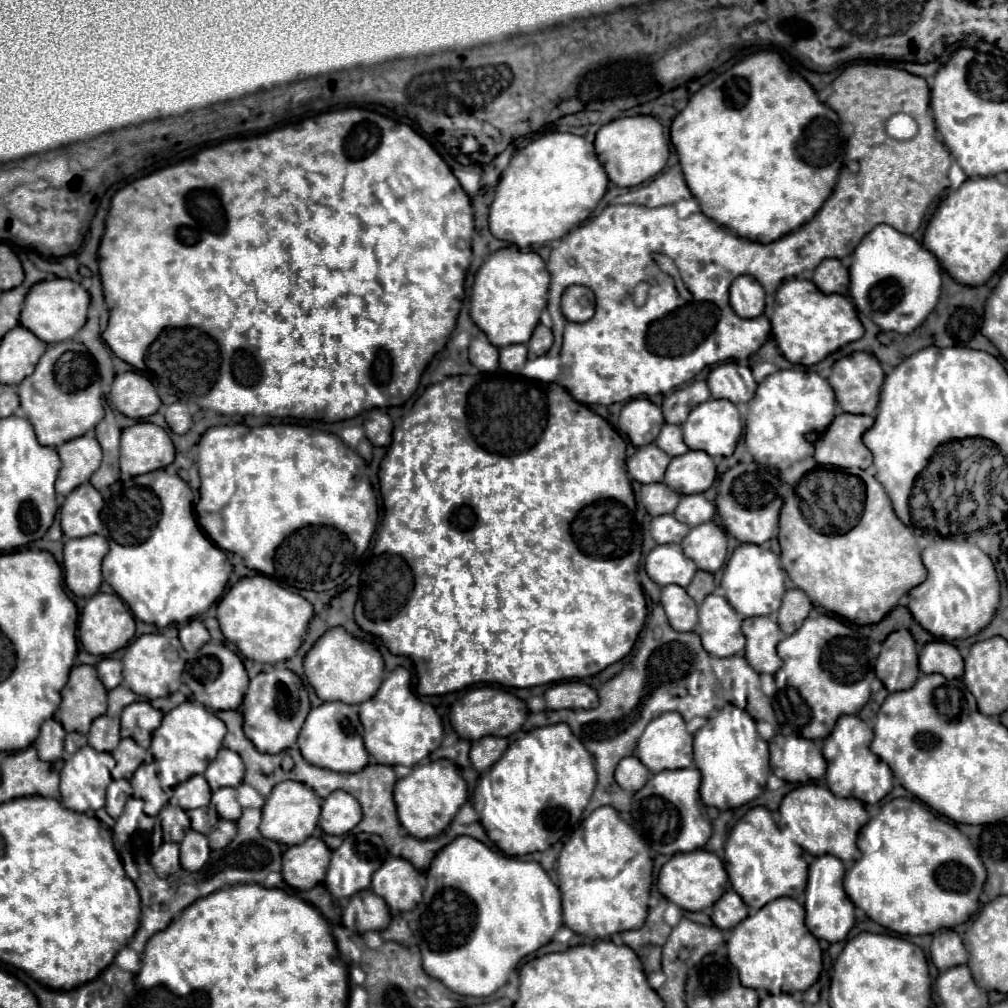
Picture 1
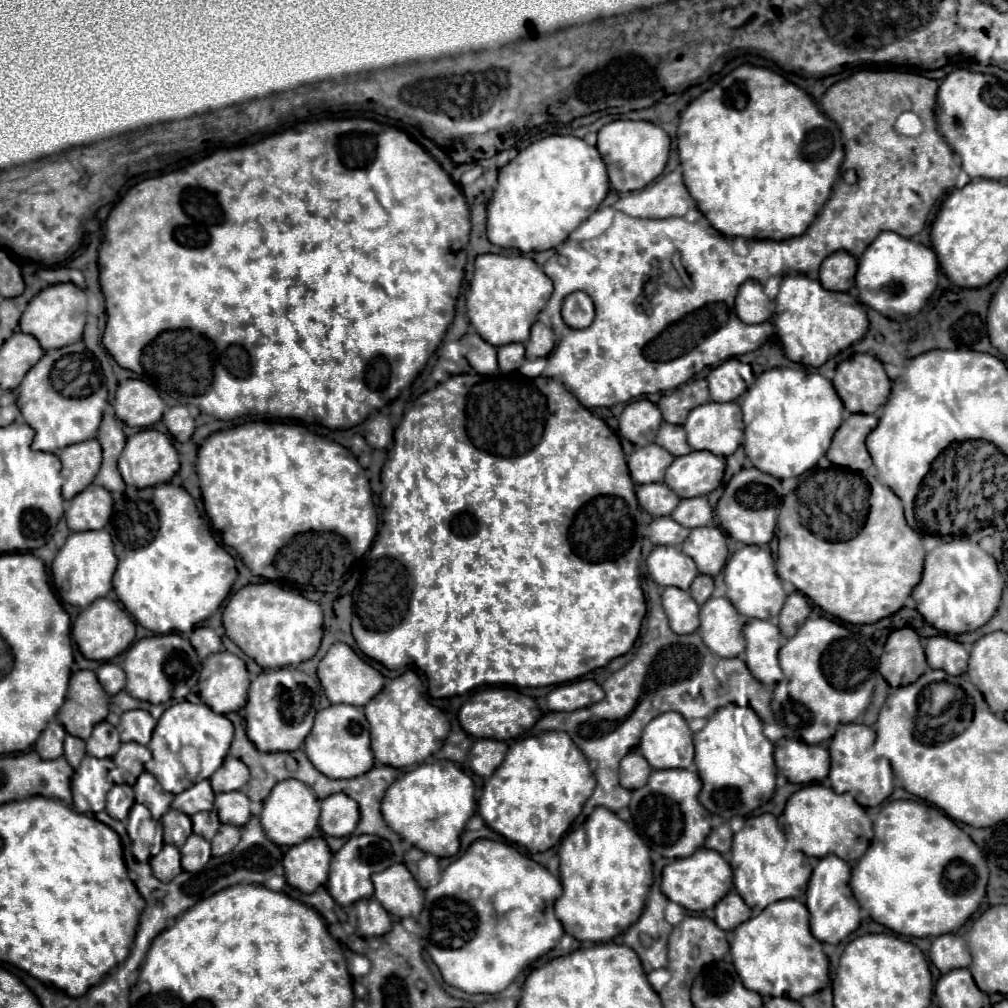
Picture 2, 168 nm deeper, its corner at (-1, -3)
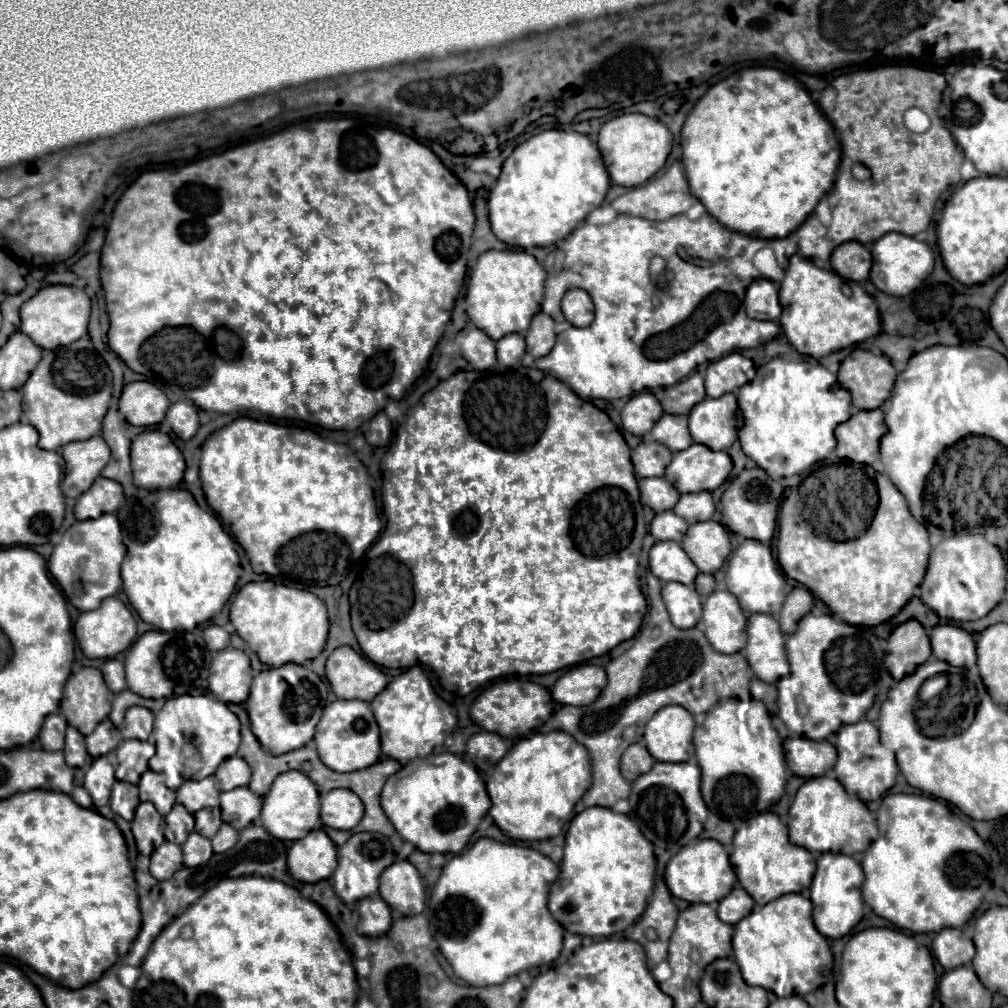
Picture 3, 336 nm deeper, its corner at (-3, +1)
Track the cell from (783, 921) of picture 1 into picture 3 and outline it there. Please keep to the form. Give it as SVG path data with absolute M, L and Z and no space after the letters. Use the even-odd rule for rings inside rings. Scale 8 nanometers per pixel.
M784 894L768 902L758 912L754 910L752 914L748 914L734 928L734 958L738 964L742 964L740 970L748 984L770 990L776 996L804 996L832 980L832 952L828 940L820 936L820 932L816 932L816 926L812 924L812 902L808 898L800 894Z

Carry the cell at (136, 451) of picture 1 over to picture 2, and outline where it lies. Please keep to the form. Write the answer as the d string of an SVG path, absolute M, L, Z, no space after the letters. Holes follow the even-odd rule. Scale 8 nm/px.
M140 430L134 436L130 436L126 442L126 448L118 460L118 470L124 478L124 482L128 486L136 486L136 488L166 484L172 480L172 476L178 472L178 468L180 468L180 460L178 460L176 448L168 440L168 436L158 430Z

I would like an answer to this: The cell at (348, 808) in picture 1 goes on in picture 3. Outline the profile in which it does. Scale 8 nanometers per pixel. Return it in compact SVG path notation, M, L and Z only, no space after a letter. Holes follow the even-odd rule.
M332 790L322 798L320 818L328 828L352 830L362 820L362 814L362 800L352 790Z

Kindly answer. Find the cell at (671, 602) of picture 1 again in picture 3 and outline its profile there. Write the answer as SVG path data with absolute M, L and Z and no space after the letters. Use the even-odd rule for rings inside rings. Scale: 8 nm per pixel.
M666 582L662 598L676 628L694 628L702 620L702 599L692 586Z

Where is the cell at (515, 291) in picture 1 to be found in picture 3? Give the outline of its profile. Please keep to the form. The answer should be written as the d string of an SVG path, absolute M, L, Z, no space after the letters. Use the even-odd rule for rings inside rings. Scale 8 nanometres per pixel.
M488 250L484 252L470 276L466 290L466 314L492 340L512 332L526 332L532 316L540 310L544 298L546 270L523 250Z

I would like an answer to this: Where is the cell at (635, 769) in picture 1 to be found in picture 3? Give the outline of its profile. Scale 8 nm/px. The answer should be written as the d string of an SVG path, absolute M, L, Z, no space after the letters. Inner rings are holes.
M632 744L626 748L620 760L620 772L628 782L634 782L644 772L650 772L654 764L654 758L642 744Z

